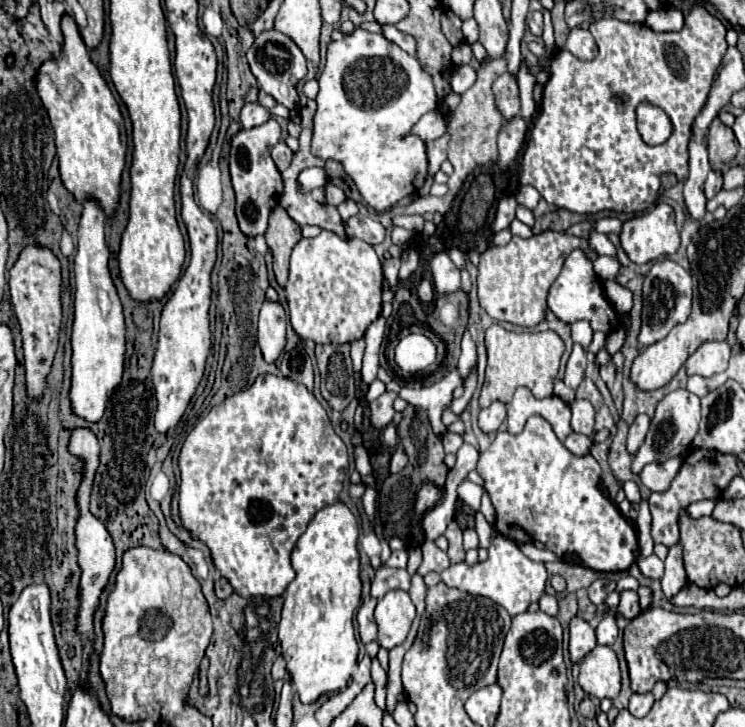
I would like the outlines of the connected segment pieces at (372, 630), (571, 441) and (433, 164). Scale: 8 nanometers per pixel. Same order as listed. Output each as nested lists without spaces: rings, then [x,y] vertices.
[[[371,598],[357,612],[357,628],[359,628],[359,636],[361,636],[363,644],[369,644],[377,638],[377,624],[375,624],[375,618],[373,618],[375,604],[377,604],[377,600]]]
[[[569,434],[567,436],[567,440],[565,440],[565,446],[573,452],[573,454],[577,454],[577,456],[583,456],[583,454],[587,454],[589,452],[589,448],[591,448],[591,438],[589,436],[585,436],[585,434]]]
[[[447,132],[445,136],[433,140],[427,144],[427,156],[429,156],[429,174],[437,172],[443,160],[447,160],[447,144],[451,140],[451,134]]]

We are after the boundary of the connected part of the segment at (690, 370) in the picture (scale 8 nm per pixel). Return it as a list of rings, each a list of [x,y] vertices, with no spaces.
[[[707,342],[687,360],[687,374],[701,374],[705,378],[727,368],[729,346],[727,342]]]

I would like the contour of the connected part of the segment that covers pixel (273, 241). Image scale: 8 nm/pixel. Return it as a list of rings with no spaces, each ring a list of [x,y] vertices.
[[[275,206],[269,216],[269,228],[265,232],[265,240],[273,254],[273,270],[275,270],[279,286],[287,284],[289,256],[293,246],[299,242],[299,238],[301,238],[299,224],[293,222],[293,218],[289,218],[285,208]]]

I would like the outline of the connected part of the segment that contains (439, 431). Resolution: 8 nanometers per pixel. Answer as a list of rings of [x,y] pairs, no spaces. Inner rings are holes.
[[[451,370],[441,382],[424,385],[422,381],[412,380],[402,385],[399,396],[413,404],[415,408],[421,408],[427,412],[431,428],[437,436],[445,436],[447,428],[441,422],[441,416],[445,410],[449,410],[453,402],[453,390],[463,384],[463,378],[459,370]]]

